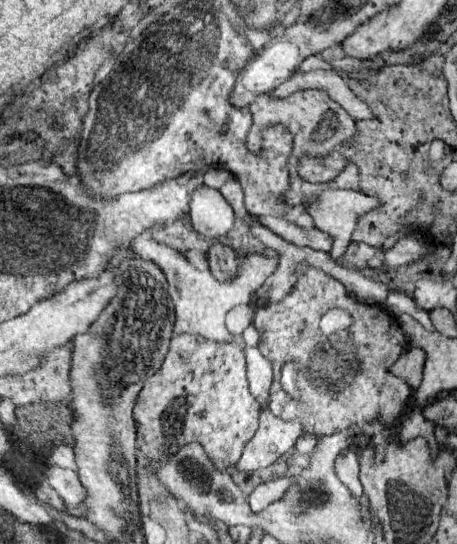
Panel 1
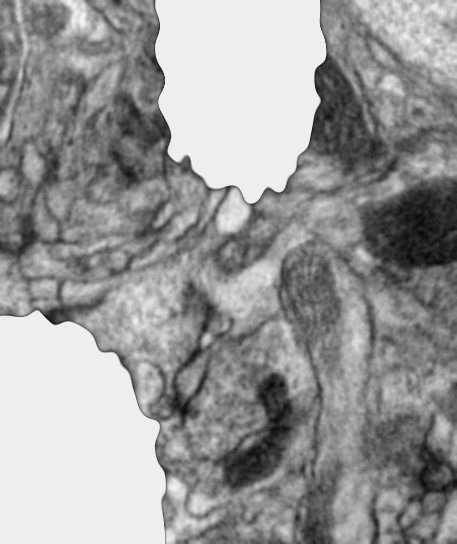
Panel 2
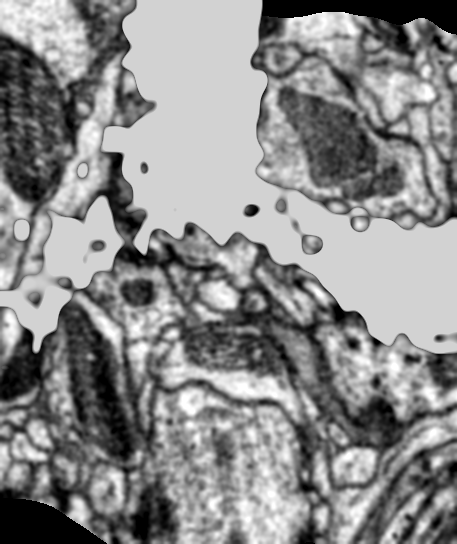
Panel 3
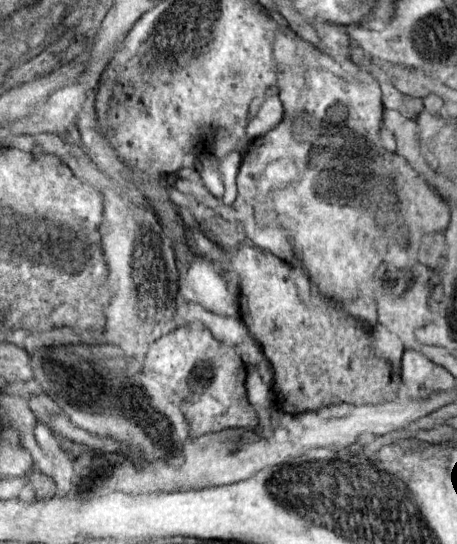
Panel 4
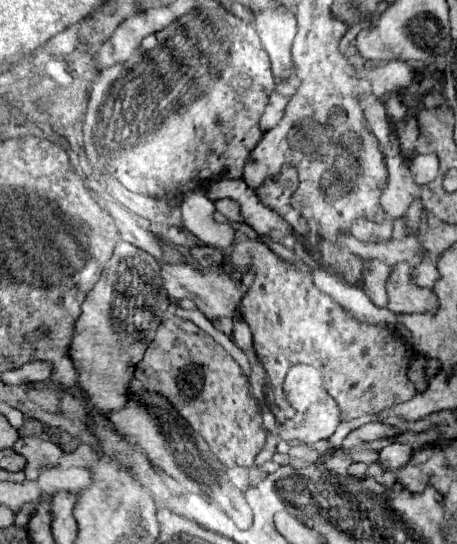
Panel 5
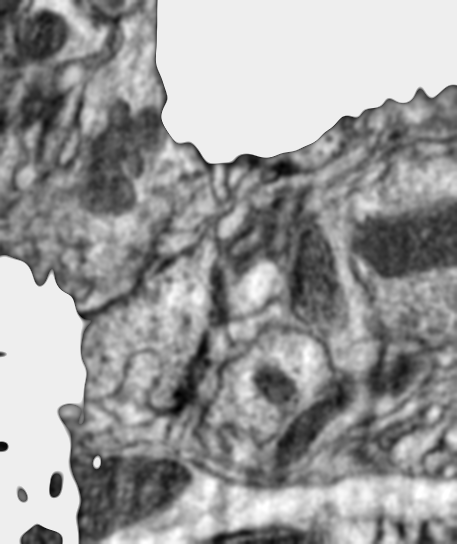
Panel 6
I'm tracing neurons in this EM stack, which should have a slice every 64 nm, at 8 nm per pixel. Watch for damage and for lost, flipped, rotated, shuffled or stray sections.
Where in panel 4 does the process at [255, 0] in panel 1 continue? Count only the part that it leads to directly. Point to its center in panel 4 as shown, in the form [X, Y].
[294, 57]

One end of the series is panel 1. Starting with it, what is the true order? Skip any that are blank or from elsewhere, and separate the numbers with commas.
1, 2, 5, 6, 4, 3

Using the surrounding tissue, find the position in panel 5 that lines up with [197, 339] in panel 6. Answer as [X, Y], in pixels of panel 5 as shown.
[258, 343]

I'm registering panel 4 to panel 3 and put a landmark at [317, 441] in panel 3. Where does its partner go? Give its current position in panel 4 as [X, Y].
[77, 152]

